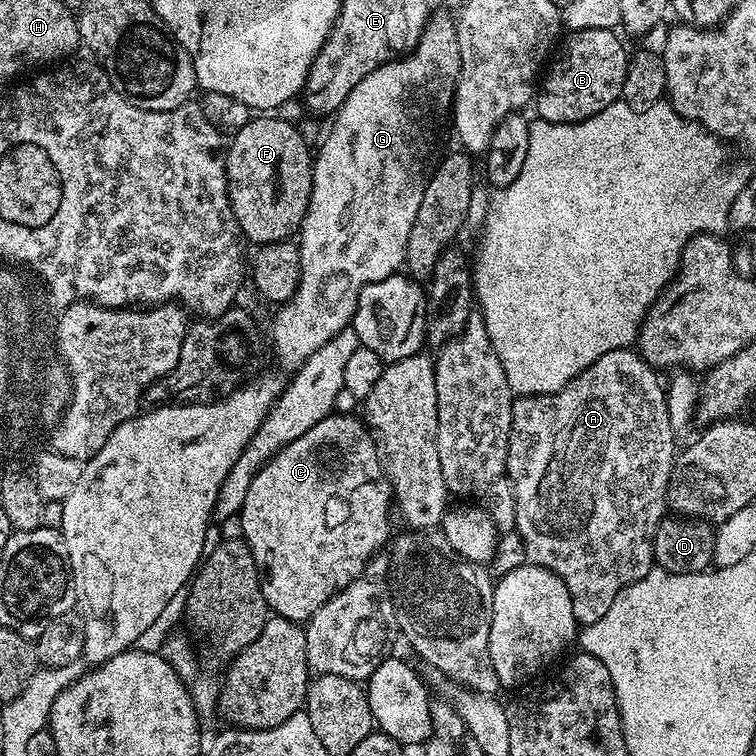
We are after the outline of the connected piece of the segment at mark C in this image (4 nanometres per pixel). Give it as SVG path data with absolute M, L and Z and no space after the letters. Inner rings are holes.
M333 414L322 418L318 426L310 426L302 438L294 438L286 447L281 448L267 464L262 466L262 470L256 472L254 482L250 482L250 491L246 493L246 502L242 506L239 518L241 520L243 539L250 546L250 550L256 559L256 565L260 567L262 579L262 594L266 598L269 609L275 615L295 620L297 622L307 622L312 615L319 610L328 599L334 598L344 587L349 586L355 580L361 579L365 575L364 567L368 564L368 559L387 545L390 540L388 536L388 515L394 512L394 485L386 471L385 461L378 447L378 441L371 431L366 427L363 419L352 414Z

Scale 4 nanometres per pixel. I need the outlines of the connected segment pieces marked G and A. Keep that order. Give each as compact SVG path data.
M433 14L428 19L428 24L422 30L420 40L416 47L407 56L401 56L399 60L391 60L382 66L378 66L350 94L345 98L344 105L334 113L336 120L332 124L332 129L328 132L328 137L324 140L324 145L320 148L320 153L315 153L312 162L312 193L310 194L310 206L306 210L306 218L300 223L298 233L298 245L300 250L301 272L296 293L288 303L281 303L275 310L276 317L272 320L272 348L280 355L280 364L289 370L300 368L314 354L314 350L319 350L321 346L326 346L334 334L338 334L342 329L349 327L352 323L352 316L358 306L359 292L368 283L382 282L387 276L394 275L401 271L404 255L406 254L406 242L410 238L410 226L414 226L414 217L418 215L418 206L422 206L422 194L426 183L426 168L424 172L424 139L428 136L428 128L424 123L431 116L436 116L439 112L447 113L452 107L452 98L456 95L456 83L460 73L460 55L458 54L458 34L456 33L456 20L453 17L440 16L448 14Z
M632 348L610 350L610 354L602 354L598 362L594 362L586 370L582 370L562 390L550 392L546 396L516 396L513 402L513 428L509 434L509 456L507 473L516 487L518 498L518 518L516 533L521 536L529 564L537 564L539 568L550 570L562 578L566 589L573 599L574 618L577 625L593 624L610 610L614 598L626 586L638 582L638 578L646 578L646 574L654 567L652 559L652 543L660 521L665 519L668 508L668 483L672 477L672 465L676 462L677 429L673 428L668 413L668 398L665 385L660 384L657 369L649 366L641 358L639 351Z

